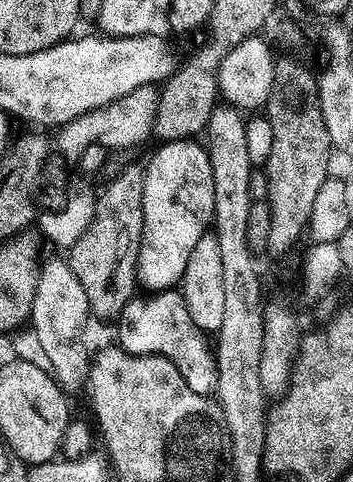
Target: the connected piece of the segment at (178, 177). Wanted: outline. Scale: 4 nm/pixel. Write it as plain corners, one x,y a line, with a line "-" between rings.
180,138
177,142
160,143
161,147
150,156
145,165
145,179
143,180
143,232
142,244
138,254
137,281
143,287
146,286
146,291
160,292
176,287
183,276
183,268
187,266
187,260
191,256
191,251
194,250
195,244
199,244
199,240
212,227
213,213
215,212
215,176
211,172
211,160
209,159
209,151
204,145
200,146
200,141
190,140
188,138

